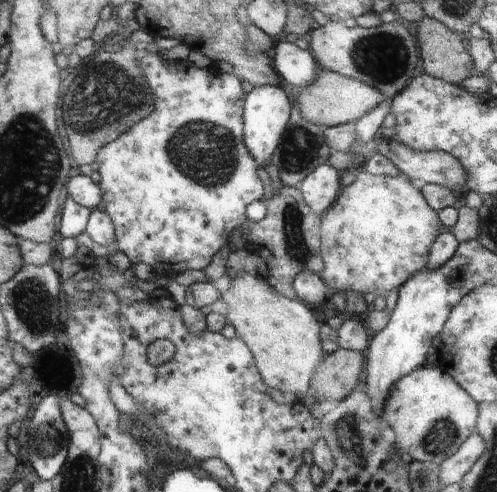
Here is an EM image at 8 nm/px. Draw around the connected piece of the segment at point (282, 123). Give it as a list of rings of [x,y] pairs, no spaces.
[[[262,85],[254,87],[248,95],[248,108],[243,108],[243,133],[248,136],[248,148],[252,148],[252,156],[263,163],[271,160],[283,140],[284,131],[290,126],[290,108],[288,96],[284,94],[285,90],[276,85]]]

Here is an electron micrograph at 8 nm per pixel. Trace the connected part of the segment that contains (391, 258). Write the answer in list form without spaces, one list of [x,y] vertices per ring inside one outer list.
[[[363,166],[355,175],[356,180],[344,187],[335,200],[335,206],[322,214],[322,257],[325,270],[320,277],[330,293],[354,291],[365,295],[370,292],[374,296],[386,298],[390,290],[398,289],[409,276],[427,266],[441,222],[420,189],[414,187],[404,176],[373,175]]]

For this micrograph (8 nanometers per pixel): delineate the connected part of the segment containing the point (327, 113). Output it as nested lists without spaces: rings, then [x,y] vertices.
[[[325,68],[321,69],[314,82],[306,88],[295,91],[295,99],[299,104],[301,115],[323,128],[357,122],[383,98],[384,96],[376,89],[333,70],[327,71]]]

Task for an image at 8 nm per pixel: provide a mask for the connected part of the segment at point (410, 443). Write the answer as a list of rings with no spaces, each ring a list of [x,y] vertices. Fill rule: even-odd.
[[[422,366],[404,375],[395,384],[380,415],[395,432],[394,444],[405,459],[441,465],[463,446],[472,433],[476,432],[475,424],[478,422],[479,405],[452,375],[442,371],[438,366],[433,368]]]

